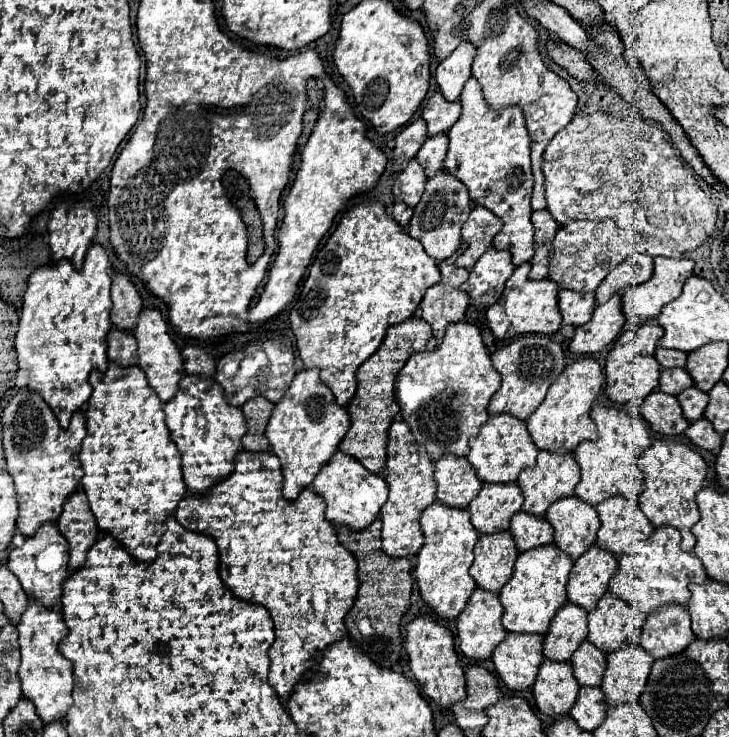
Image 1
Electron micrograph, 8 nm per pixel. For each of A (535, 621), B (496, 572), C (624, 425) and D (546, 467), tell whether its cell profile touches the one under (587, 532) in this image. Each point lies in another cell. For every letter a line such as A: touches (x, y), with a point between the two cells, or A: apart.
A: touches (563, 551)
B: apart
C: touches (584, 499)
D: touches (556, 500)

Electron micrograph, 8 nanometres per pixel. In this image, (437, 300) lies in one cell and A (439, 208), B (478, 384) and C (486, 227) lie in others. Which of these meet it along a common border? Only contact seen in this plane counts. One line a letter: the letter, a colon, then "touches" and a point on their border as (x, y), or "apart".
A: touches (451, 255)
B: touches (446, 326)
C: touches (458, 256)

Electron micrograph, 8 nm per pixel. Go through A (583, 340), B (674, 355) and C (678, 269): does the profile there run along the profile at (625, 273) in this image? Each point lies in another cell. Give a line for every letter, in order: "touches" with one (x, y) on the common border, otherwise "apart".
A: touches (608, 299)
B: apart
C: touches (642, 282)

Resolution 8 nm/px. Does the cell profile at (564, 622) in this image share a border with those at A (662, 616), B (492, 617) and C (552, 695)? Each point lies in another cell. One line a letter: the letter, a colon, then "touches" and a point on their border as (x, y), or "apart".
A: apart
B: apart
C: touches (556, 660)

